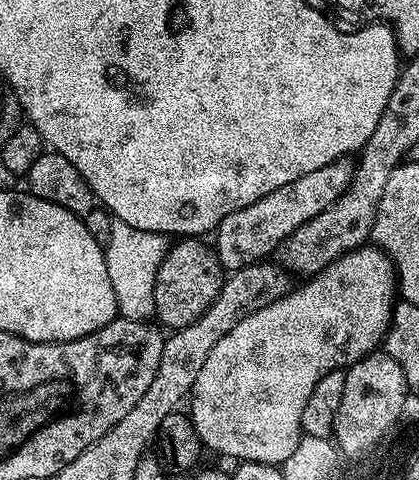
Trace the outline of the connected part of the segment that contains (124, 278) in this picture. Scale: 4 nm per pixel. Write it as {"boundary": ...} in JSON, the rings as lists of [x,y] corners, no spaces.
{"boundary":[[[120,219],[110,225],[110,241],[103,244],[106,257],[106,273],[110,273],[110,286],[114,289],[119,318],[148,321],[156,314],[154,305],[154,281],[170,246],[161,232],[134,229]]]}

